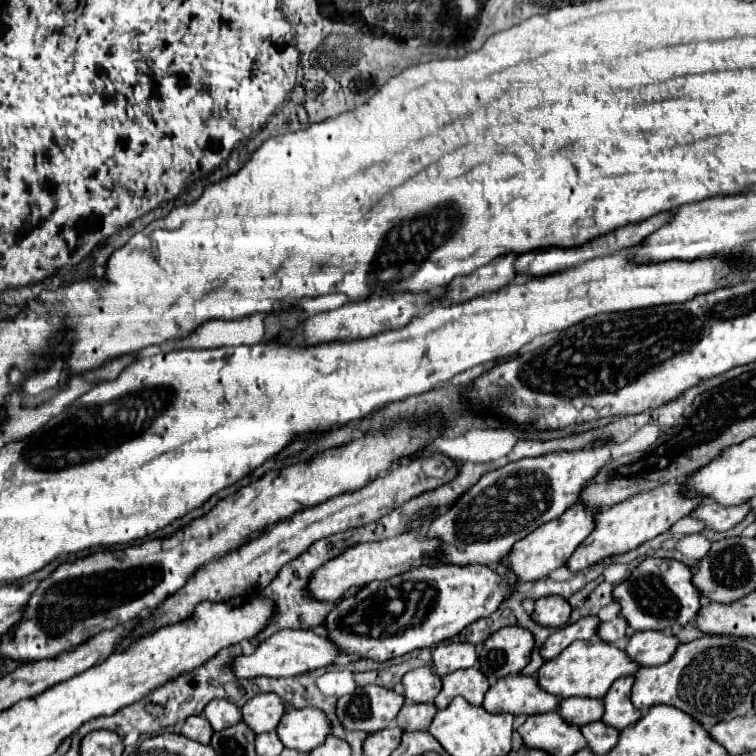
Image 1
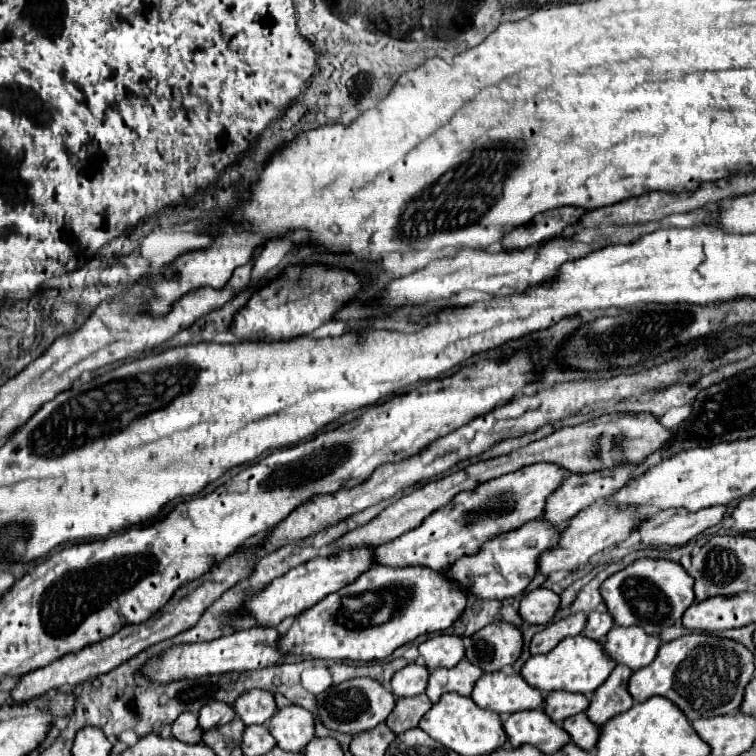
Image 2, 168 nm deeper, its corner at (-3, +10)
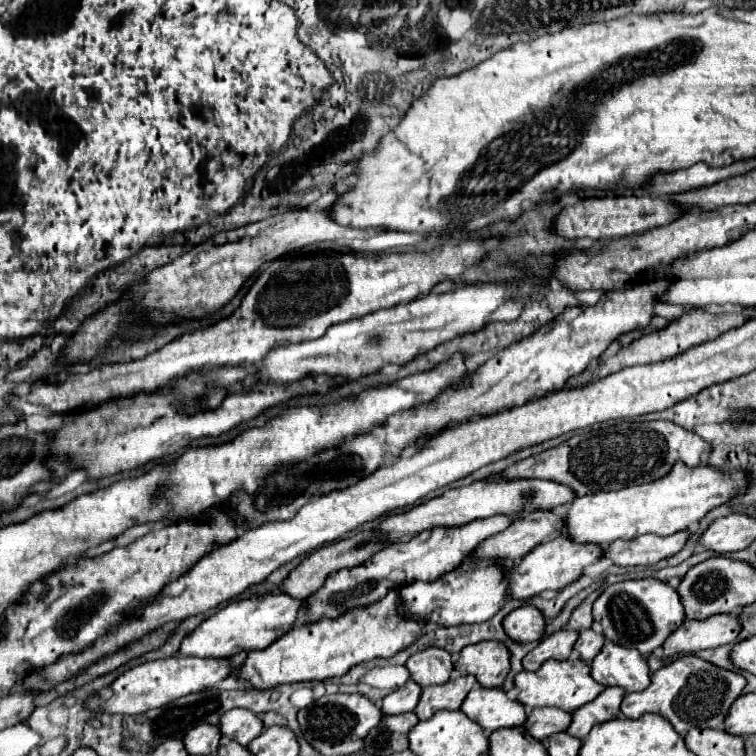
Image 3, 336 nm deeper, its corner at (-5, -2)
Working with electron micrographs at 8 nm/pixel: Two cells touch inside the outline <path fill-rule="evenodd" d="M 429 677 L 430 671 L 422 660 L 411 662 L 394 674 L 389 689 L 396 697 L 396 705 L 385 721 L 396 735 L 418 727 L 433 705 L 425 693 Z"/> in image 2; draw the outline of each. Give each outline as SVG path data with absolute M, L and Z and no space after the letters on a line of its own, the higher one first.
M422 660L414 661L394 674L389 689L397 698L413 697L426 692L430 671Z
M426 693L413 697L403 697L396 699L396 705L390 716L386 718L386 725L392 729L396 735L400 735L410 728L418 727L426 712L429 712L433 703Z

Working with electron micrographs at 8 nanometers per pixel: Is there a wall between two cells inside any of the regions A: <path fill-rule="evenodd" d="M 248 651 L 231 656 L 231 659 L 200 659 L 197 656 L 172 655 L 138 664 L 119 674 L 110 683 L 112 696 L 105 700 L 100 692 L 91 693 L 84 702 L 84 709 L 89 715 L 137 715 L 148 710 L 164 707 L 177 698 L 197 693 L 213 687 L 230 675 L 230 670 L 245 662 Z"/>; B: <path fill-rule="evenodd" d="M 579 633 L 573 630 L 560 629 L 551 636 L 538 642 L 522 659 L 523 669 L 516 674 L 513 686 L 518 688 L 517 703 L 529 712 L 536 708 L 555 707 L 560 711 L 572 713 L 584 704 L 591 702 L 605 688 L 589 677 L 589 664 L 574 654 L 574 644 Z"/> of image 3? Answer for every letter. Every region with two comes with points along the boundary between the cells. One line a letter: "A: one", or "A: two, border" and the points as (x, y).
A: one
B: two, border (574, 654), (568, 659), (550, 658), (538, 669), (523, 669)

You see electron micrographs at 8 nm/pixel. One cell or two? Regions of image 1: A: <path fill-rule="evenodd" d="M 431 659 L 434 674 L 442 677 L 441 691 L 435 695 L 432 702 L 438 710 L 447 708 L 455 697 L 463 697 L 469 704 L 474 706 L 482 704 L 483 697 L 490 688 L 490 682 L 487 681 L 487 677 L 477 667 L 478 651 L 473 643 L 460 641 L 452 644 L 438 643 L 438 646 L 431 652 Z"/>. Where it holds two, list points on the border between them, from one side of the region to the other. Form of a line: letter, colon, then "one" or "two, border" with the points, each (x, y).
A: two, border (476, 666), (456, 669), (442, 677)

